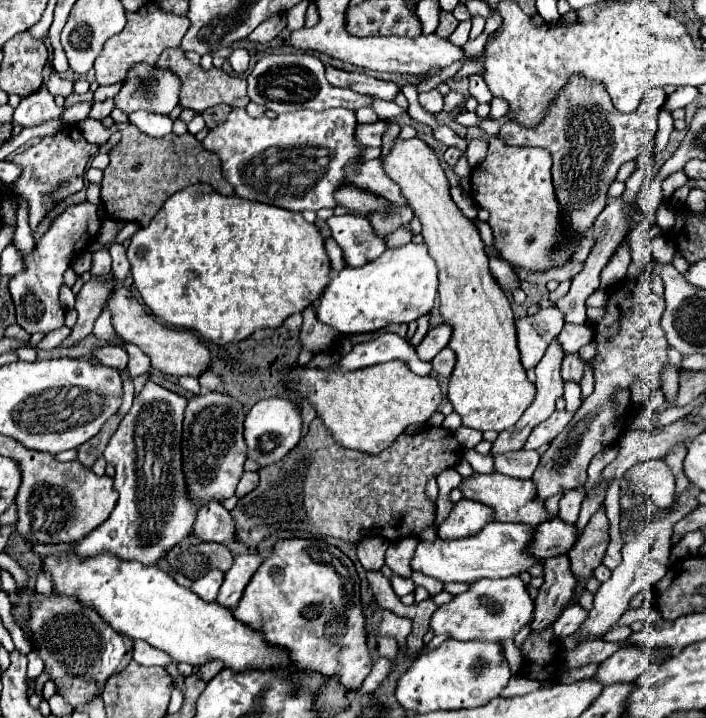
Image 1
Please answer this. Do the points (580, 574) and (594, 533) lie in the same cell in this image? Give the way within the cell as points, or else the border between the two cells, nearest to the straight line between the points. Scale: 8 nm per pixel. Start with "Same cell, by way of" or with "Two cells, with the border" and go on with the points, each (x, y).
Same cell, by way of (579, 563)

